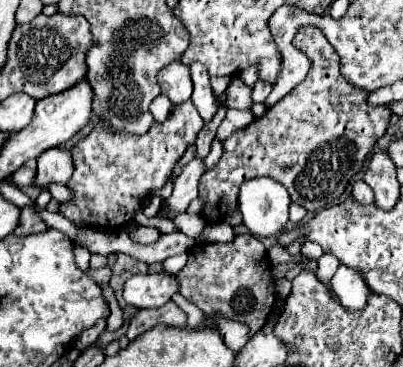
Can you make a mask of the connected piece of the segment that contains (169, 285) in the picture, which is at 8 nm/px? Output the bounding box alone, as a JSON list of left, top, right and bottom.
[123,272,179,308]

